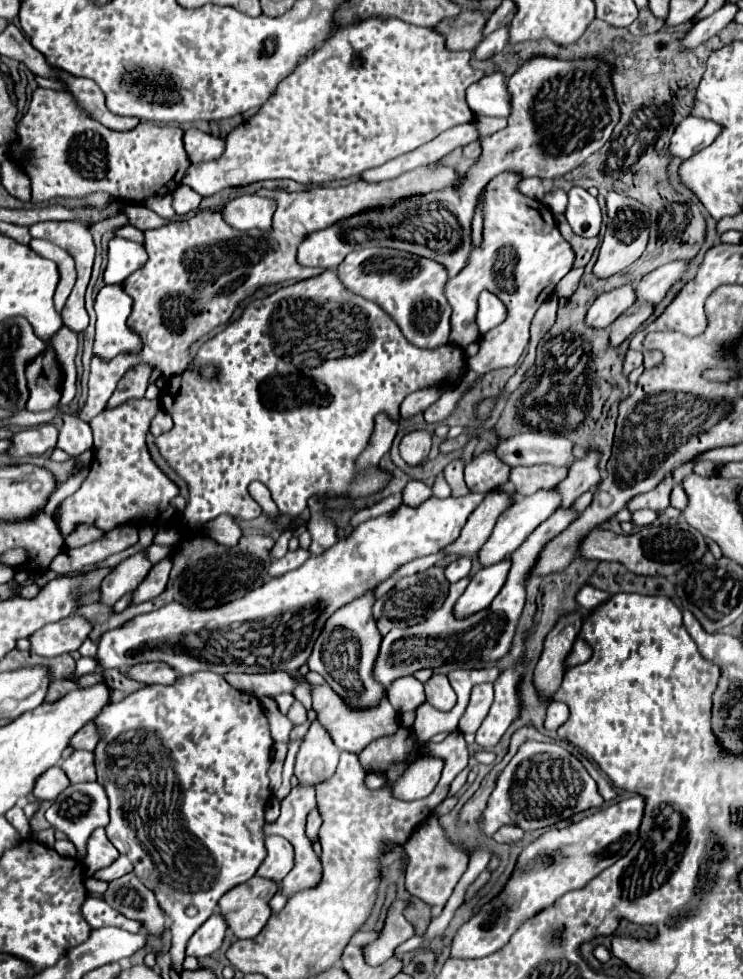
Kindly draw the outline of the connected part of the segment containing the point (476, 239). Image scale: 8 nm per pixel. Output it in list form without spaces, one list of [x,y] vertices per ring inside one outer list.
[[[480,198],[477,210],[472,219],[472,244],[473,248],[480,245],[482,240],[482,230],[483,230],[483,198]]]

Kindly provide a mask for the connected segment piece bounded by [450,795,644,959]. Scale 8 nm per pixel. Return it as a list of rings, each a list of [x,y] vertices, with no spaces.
[[[634,795],[594,815],[564,827],[550,829],[534,843],[530,843],[518,857],[514,873],[504,891],[486,903],[474,917],[470,917],[454,935],[450,945],[450,957],[456,959],[480,959],[502,949],[510,935],[530,917],[550,907],[558,897],[568,891],[582,889],[590,879],[618,861],[630,851],[638,839],[638,827],[644,813],[644,799]]]

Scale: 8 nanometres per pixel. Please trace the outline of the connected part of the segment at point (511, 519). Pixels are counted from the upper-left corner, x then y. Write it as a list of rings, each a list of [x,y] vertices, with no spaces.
[[[542,489],[542,491],[536,491],[530,497],[520,497],[510,509],[506,509],[500,515],[500,519],[498,519],[498,523],[494,527],[494,533],[484,543],[484,547],[478,551],[478,561],[486,567],[486,565],[494,565],[494,563],[510,557],[528,539],[528,535],[560,507],[560,501],[562,499],[556,493],[556,489]]]

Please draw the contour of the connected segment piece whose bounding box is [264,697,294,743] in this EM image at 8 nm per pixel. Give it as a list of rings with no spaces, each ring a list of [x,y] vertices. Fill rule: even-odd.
[[[264,697],[264,711],[266,711],[266,717],[270,721],[270,733],[272,733],[272,739],[274,741],[282,741],[282,743],[288,743],[288,735],[290,735],[290,729],[294,727],[292,721],[282,715],[278,711],[278,705],[274,699],[270,697]]]

